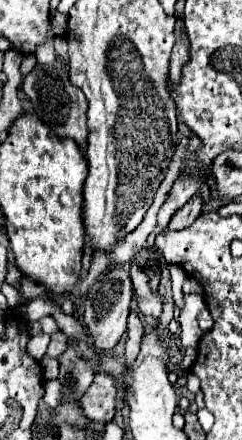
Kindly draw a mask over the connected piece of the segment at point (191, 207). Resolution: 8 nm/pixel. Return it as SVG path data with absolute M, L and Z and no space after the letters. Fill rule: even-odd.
M197 194L197 196L193 196L183 208L179 208L179 210L173 214L167 230L181 230L181 228L191 226L191 222L195 222L195 218L201 214L201 208L203 208L203 198Z

